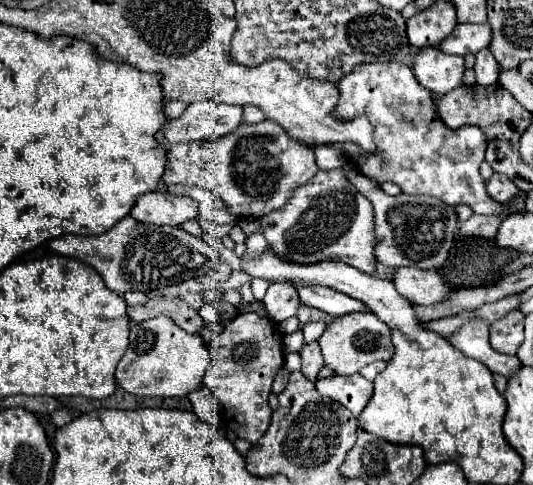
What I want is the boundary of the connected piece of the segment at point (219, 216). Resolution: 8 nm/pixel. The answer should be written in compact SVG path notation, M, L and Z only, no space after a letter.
M165 184L167 191L176 196L190 196L200 206L200 218L216 222L216 224L236 224L236 218L226 210L220 198L216 198L210 190L198 186L182 187L179 185Z

